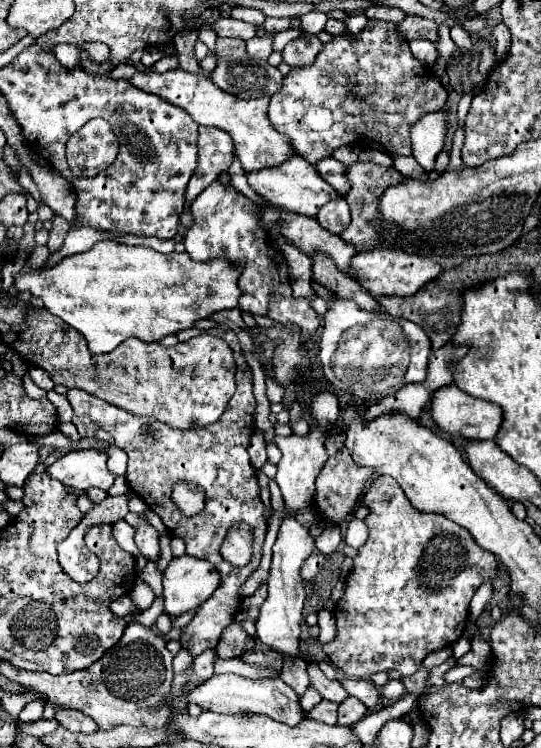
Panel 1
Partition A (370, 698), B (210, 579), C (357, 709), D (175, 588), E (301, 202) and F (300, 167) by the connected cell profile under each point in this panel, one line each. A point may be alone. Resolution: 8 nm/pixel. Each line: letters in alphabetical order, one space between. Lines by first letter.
A
B D
C
E F

